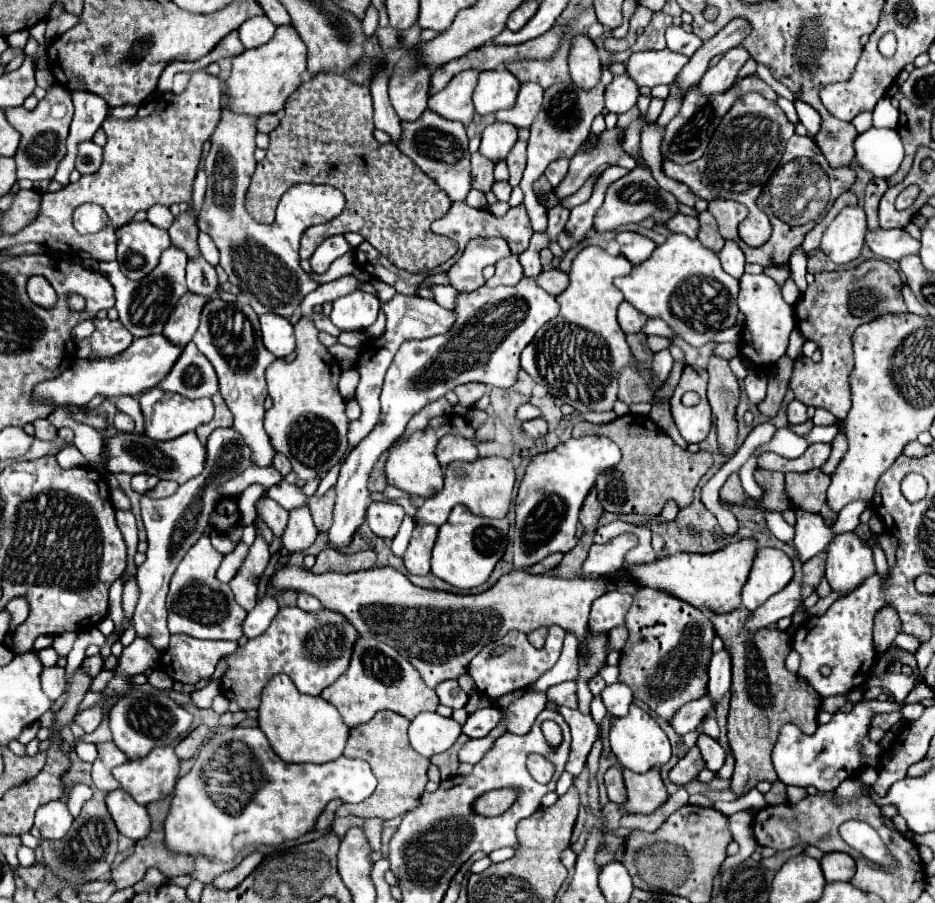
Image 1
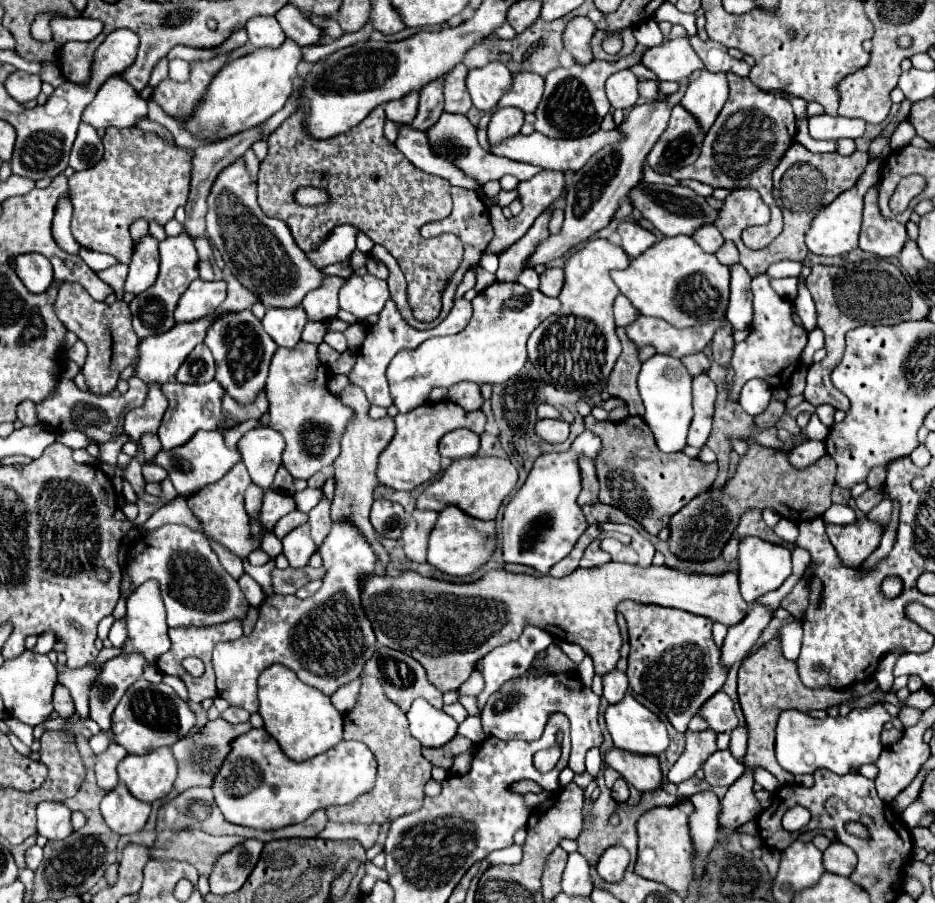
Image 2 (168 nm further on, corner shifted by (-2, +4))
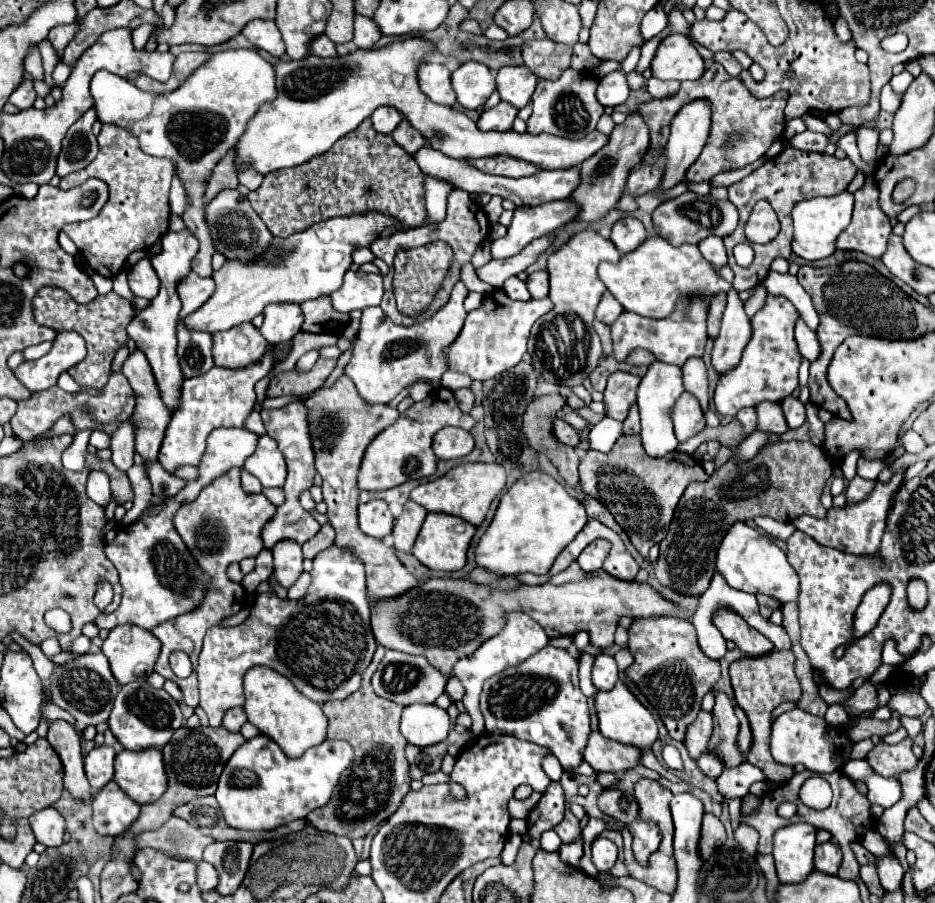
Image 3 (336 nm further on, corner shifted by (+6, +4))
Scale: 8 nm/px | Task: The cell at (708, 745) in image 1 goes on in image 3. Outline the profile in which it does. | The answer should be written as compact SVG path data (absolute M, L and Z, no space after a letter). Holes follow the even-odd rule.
M743 762L739 768L733 768L729 772L725 770L717 778L717 784L719 784L721 794L729 800L729 798L743 798L747 794L749 786L759 780L767 780L767 776L757 766Z

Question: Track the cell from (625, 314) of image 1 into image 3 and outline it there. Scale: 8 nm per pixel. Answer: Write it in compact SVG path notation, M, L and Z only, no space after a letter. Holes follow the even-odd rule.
M605 292L603 298L601 298L601 302L599 302L599 306L597 306L595 318L601 320L603 324L613 324L619 318L621 312L623 312L623 306L613 298L611 292Z

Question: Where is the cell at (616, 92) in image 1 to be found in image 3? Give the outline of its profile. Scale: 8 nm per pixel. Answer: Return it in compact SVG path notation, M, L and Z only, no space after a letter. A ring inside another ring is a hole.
M609 72L599 80L597 100L603 106L619 106L627 100L627 96L629 96L629 86L623 72Z

